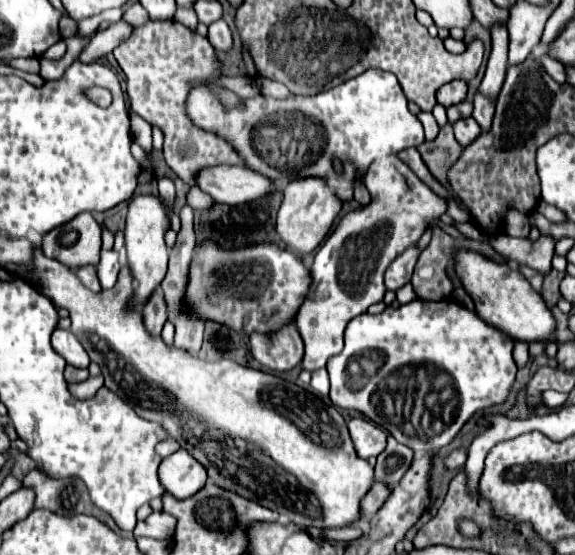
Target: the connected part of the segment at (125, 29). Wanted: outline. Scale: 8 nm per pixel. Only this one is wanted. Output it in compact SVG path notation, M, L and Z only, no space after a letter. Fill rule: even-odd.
M118 21L116 25L110 25L108 29L104 31L96 31L96 35L92 37L90 45L86 47L86 51L80 55L80 61L84 63L90 63L102 55L108 55L112 53L122 41L126 41L132 33L132 25L126 23L126 21Z

